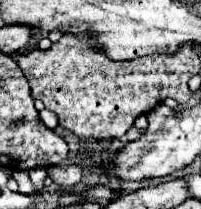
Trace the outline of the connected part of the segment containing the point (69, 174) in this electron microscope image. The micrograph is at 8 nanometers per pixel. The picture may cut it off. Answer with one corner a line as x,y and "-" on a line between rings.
78,165
71,166
50,166
48,175
56,183
58,191
74,191
74,187
80,183
82,169

